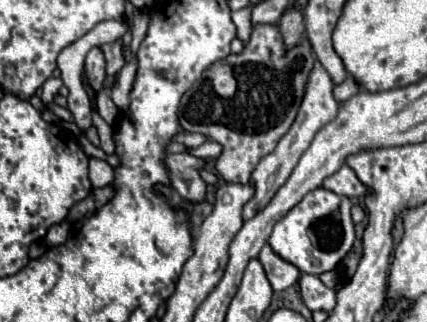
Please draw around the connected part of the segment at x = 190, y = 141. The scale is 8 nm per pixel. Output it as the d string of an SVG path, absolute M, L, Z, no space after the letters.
M179 134L179 136L175 136L175 142L181 142L181 144L189 146L189 148L197 148L197 146L205 144L207 140L209 138L203 136L203 134Z

